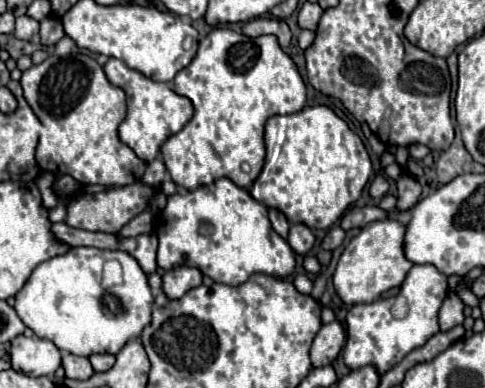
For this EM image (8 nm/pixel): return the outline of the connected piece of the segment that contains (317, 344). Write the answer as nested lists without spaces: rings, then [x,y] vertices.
[[[330,322],[322,326],[310,348],[312,366],[318,368],[318,366],[332,364],[344,346],[344,338],[346,336],[344,336],[344,328],[340,322]]]

